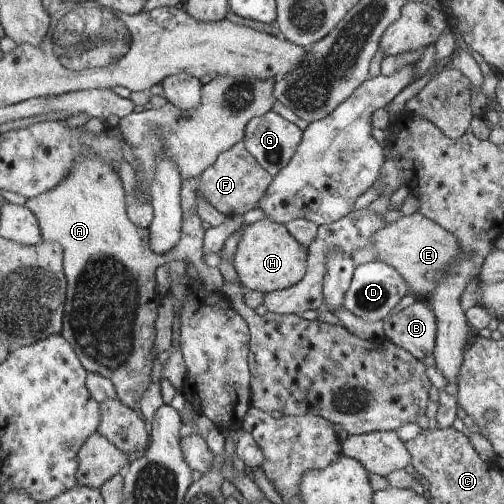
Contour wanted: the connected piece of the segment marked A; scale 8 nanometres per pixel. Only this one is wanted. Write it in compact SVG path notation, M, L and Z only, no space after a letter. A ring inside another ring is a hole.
M96 154L78 156L72 164L70 174L54 189L32 199L25 206L37 215L42 236L54 240L64 247L65 277L70 278L70 302L66 308L65 324L61 334L77 351L82 366L87 371L109 378L114 385L117 398L140 412L140 398L150 382L152 360L148 360L154 338L156 338L156 316L158 316L158 294L154 272L166 263L165 255L159 255L148 246L148 229L130 222L126 213L126 197L118 171L104 158Z

